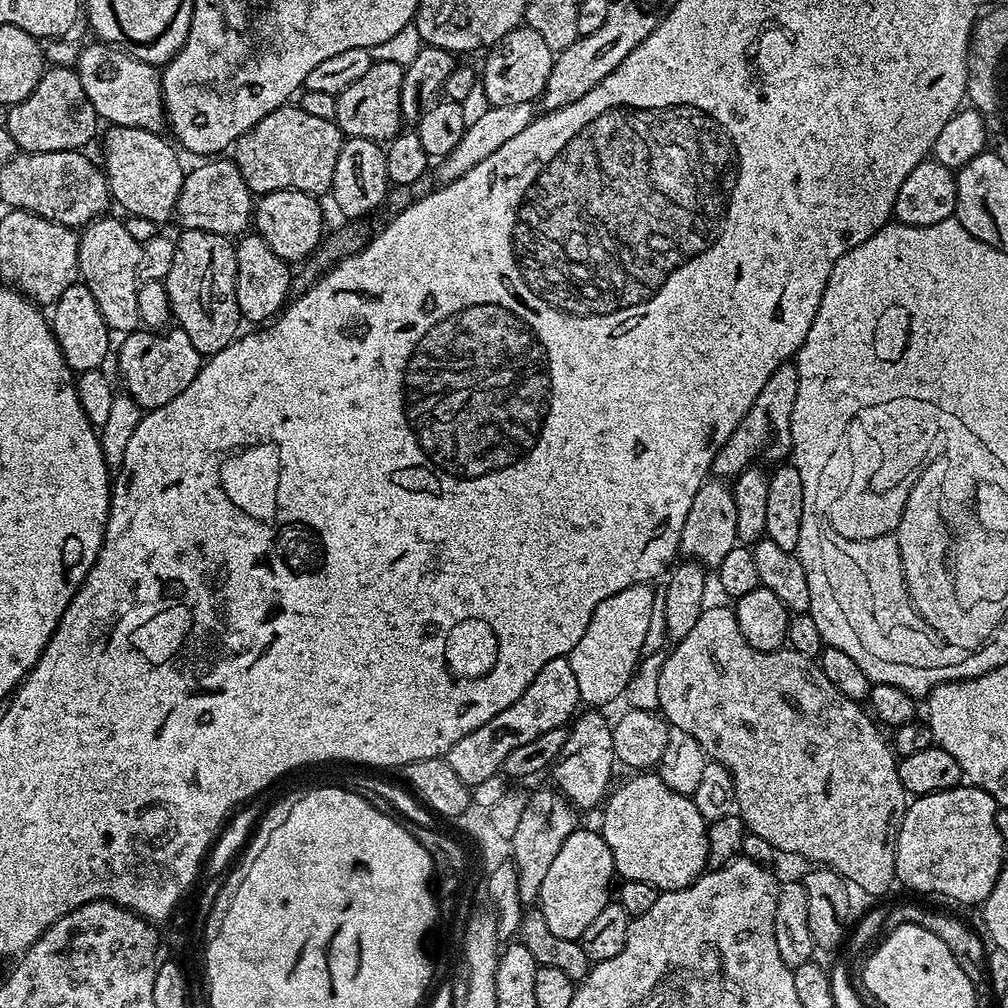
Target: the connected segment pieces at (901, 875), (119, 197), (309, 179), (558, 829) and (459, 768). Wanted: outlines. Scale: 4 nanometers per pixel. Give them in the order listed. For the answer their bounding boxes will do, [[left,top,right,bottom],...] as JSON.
[[896,786,1006,905],[102,126,186,222],[234,106,345,194],[510,790,578,906],[446,657,581,790]]

